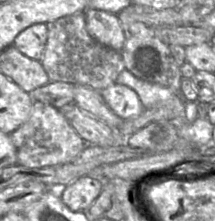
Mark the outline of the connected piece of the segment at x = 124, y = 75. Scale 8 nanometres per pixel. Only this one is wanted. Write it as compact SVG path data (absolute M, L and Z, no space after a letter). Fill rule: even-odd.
M126 69L119 73L116 82L133 89L137 93L144 109L154 107L160 102L165 102L173 95L180 95L180 93L173 93L166 86L139 79Z

